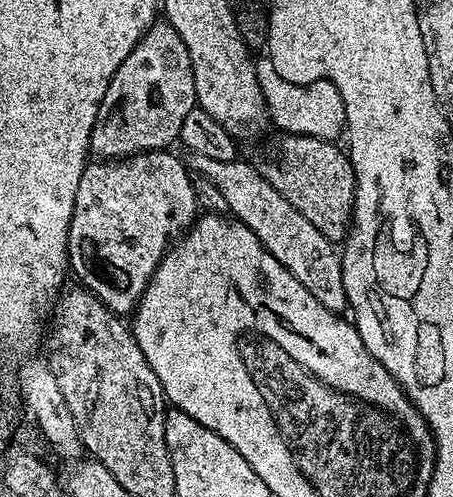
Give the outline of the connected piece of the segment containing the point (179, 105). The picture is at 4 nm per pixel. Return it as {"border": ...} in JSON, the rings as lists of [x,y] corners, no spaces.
{"border":[[[166,19],[156,20],[143,32],[143,38],[132,47],[129,55],[125,55],[121,67],[117,67],[105,91],[105,99],[101,99],[99,104],[97,119],[91,132],[90,152],[99,159],[126,159],[137,153],[167,149],[179,141],[181,123],[185,123],[185,115],[189,115],[189,111],[196,107],[193,63],[189,59],[189,51],[185,51],[181,35],[173,31]]]}

